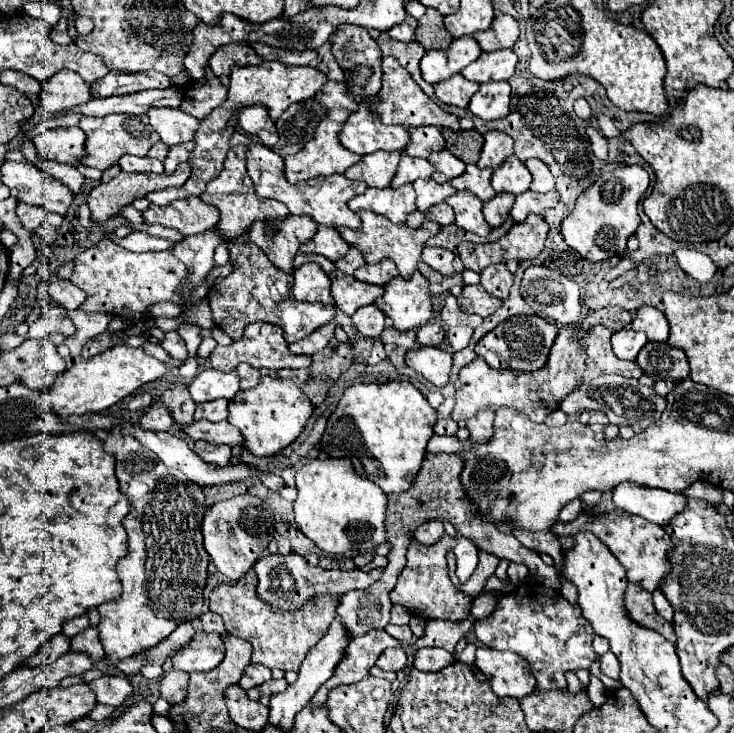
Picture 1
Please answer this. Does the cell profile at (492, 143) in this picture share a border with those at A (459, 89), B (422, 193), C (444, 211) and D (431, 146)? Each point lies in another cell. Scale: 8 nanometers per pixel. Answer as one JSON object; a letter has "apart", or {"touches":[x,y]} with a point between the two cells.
{"A":"apart","B":"apart","C":"apart","D":"apart"}

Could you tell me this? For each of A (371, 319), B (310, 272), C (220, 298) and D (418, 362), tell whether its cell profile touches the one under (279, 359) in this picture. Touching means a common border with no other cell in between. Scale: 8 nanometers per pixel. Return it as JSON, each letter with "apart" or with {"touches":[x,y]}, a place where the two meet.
{"A":"apart","B":"apart","C":{"touches":[266,322]},"D":"apart"}

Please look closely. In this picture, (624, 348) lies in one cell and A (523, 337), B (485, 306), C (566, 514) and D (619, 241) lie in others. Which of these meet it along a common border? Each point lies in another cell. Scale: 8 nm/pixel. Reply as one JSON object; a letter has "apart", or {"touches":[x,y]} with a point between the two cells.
{"A":"apart","B":"apart","C":"apart","D":"apart"}

